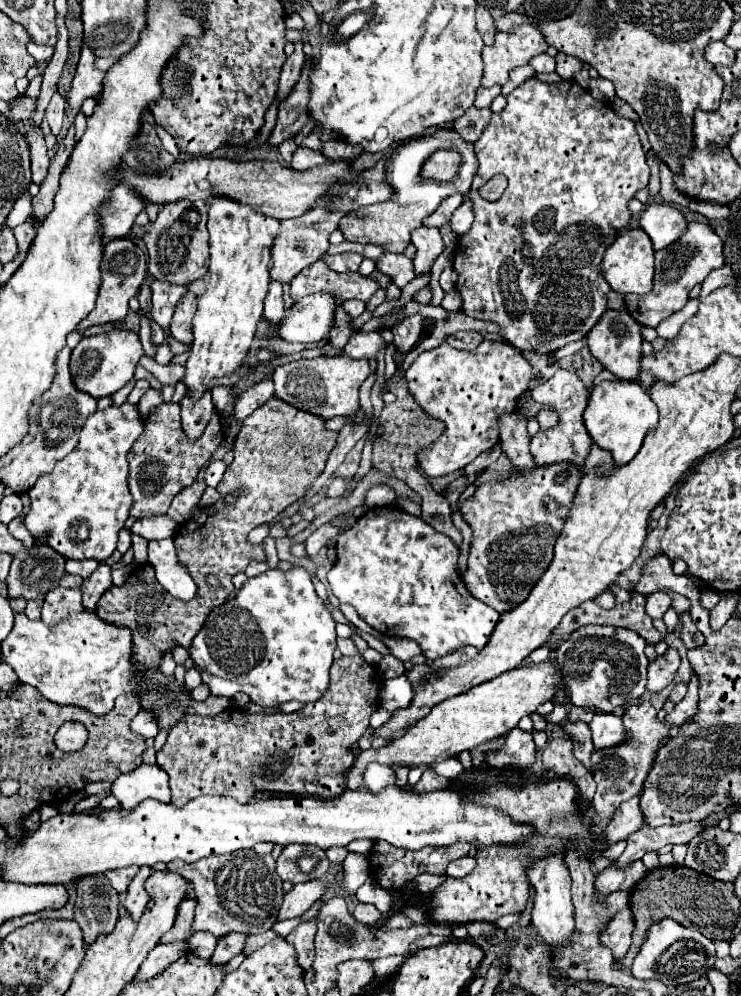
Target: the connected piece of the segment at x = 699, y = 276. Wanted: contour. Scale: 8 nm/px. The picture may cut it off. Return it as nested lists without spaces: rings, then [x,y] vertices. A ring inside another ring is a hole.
[[[688,223],[684,233],[672,245],[656,251],[656,273],[654,273],[654,289],[648,295],[626,295],[628,313],[646,327],[658,327],[660,321],[680,311],[688,293],[694,285],[700,285],[710,271],[724,265],[722,257],[722,241],[706,223]]]

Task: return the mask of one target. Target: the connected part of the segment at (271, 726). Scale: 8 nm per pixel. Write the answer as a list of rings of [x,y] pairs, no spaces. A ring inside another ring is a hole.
[[[356,655],[356,657],[342,657],[338,661],[334,661],[332,669],[330,669],[330,683],[328,683],[328,689],[326,693],[314,701],[314,703],[308,703],[300,713],[274,713],[274,715],[252,715],[252,713],[244,713],[244,711],[238,711],[234,707],[230,707],[228,711],[222,711],[214,717],[202,717],[202,715],[184,715],[172,729],[170,729],[170,735],[164,743],[164,747],[158,751],[156,755],[156,765],[160,769],[164,769],[170,777],[170,789],[172,789],[172,803],[174,805],[186,805],[190,799],[196,799],[200,795],[228,795],[228,797],[234,797],[236,801],[240,803],[248,803],[258,791],[274,791],[274,793],[286,793],[286,795],[310,795],[310,797],[320,797],[320,799],[332,799],[332,797],[338,797],[340,793],[346,791],[346,781],[344,781],[344,773],[350,769],[352,761],[354,761],[354,745],[358,741],[358,737],[370,727],[370,715],[378,709],[378,687],[380,687],[380,681],[382,677],[378,675],[378,671],[368,665],[362,655]]]

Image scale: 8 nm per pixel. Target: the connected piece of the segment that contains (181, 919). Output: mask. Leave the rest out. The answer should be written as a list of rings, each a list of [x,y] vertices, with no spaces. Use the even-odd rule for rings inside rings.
[[[184,899],[180,903],[178,913],[176,913],[176,921],[174,921],[174,927],[160,937],[160,943],[176,943],[180,939],[186,939],[186,935],[190,933],[192,919],[194,919],[194,907],[196,907],[196,901],[194,899]]]

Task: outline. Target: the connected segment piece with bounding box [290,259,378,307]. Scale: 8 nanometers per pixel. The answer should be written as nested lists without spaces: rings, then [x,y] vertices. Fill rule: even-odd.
[[[320,259],[308,269],[302,269],[290,281],[290,297],[294,303],[316,291],[330,293],[340,307],[348,299],[368,301],[378,291],[378,283],[370,277],[362,277],[360,273],[332,273],[332,269],[328,269]]]

